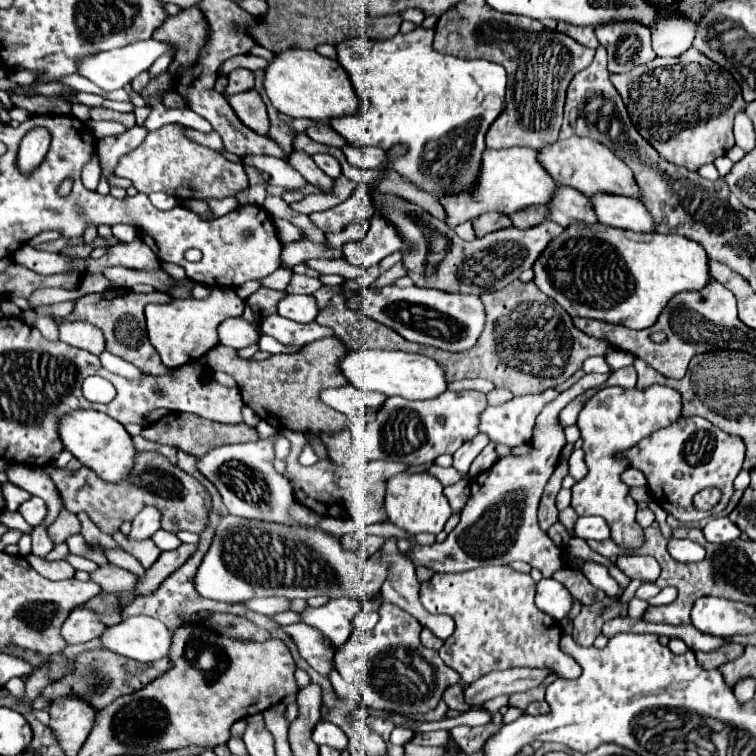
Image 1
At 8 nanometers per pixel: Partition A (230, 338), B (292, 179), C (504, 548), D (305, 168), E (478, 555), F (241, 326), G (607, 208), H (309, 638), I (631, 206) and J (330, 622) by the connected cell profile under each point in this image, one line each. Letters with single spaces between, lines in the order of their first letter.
A F
B
C E
D
G I
H
J

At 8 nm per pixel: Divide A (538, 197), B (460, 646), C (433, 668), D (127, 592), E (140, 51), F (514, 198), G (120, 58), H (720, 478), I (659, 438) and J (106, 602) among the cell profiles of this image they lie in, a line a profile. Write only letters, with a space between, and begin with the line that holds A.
A F
B
C
D
E G
H I
J

